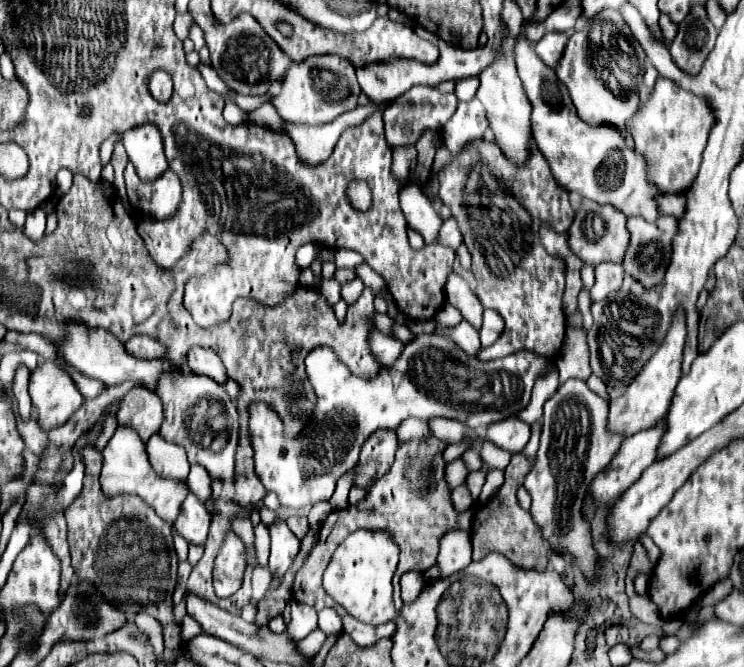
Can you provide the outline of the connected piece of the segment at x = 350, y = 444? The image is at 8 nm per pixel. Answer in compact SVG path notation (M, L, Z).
M432 333L432 335L418 335L412 343L408 343L402 355L398 357L398 361L390 369L382 371L376 379L360 379L348 371L348 367L334 355L330 347L316 347L306 355L306 371L314 385L318 405L314 409L312 423L308 423L306 431L296 441L282 437L282 421L266 403L254 403L250 407L250 437L254 445L256 475L260 477L262 485L268 491L274 491L278 495L284 507L304 507L310 503L314 505L320 501L328 501L334 493L336 481L356 465L366 433L376 429L396 430L398 425L408 417L416 417L416 419L450 417L474 429L486 427L510 415L516 415L518 409L526 407L536 379L546 375L550 367L554 367L552 357L532 355L532 351L518 351L516 355L508 355L500 361L494 359L482 363L470 359L460 347L454 345L454 341L438 333Z

